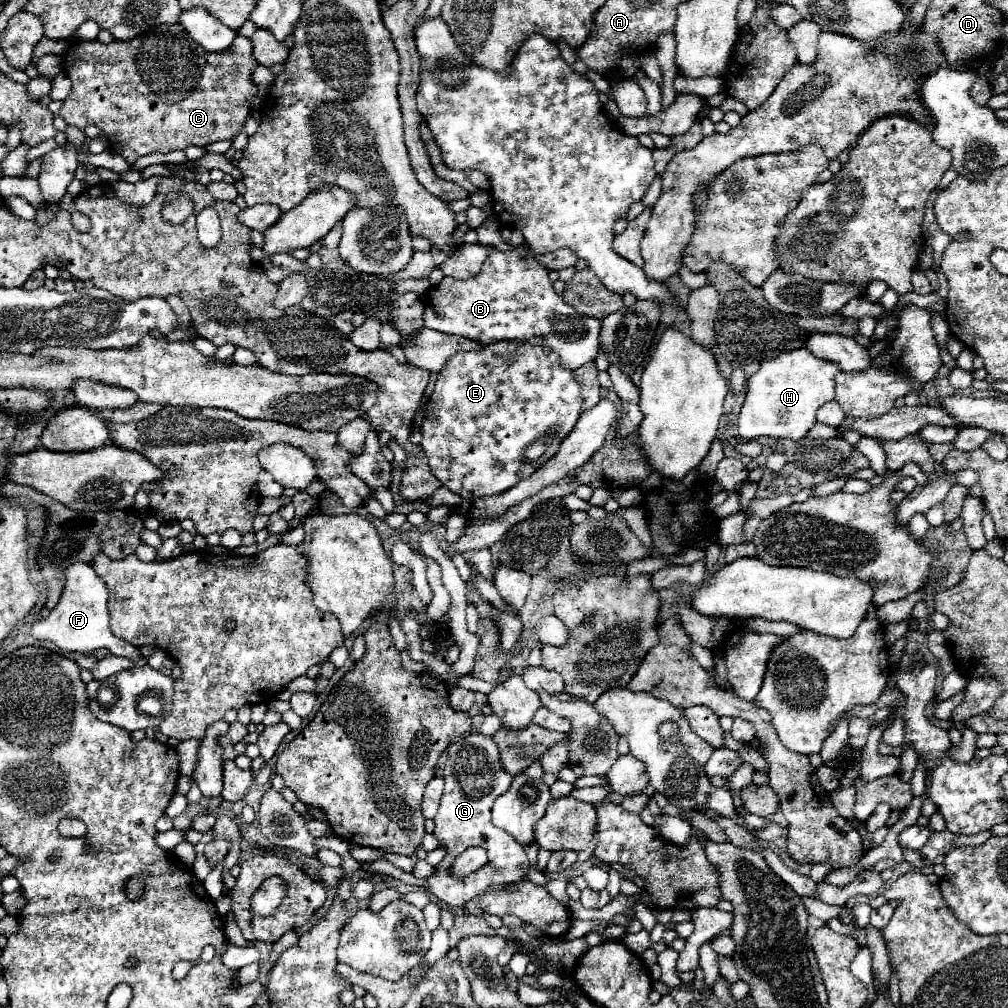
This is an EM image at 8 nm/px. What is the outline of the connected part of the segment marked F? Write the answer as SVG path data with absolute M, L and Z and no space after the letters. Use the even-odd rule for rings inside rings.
M72 563L66 569L66 585L62 591L62 597L58 605L50 611L50 615L32 627L32 635L36 639L48 639L62 651L76 651L82 655L92 655L96 649L106 647L112 655L122 655L132 661L140 661L144 655L138 647L124 643L122 639L114 637L108 623L108 587L104 587L104 581L94 573L92 565L88 563Z

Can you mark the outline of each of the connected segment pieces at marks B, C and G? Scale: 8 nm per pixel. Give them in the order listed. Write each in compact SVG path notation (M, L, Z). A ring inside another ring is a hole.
M518 247L516 251L500 251L492 249L492 255L484 261L482 271L468 279L452 279L444 277L442 283L432 285L430 291L426 293L426 319L424 325L440 331L440 333L450 333L450 335L464 335L468 339L476 339L484 345L498 343L498 341L524 341L532 345L544 347L544 351L554 351L560 355L560 365L568 371L574 371L576 367L582 367L584 363L592 363L598 357L600 351L600 319L580 315L576 313L570 305L562 301L560 295L556 295L552 281L548 277L548 271L528 255L526 247Z
M180 23L156 27L128 43L112 41L110 45L102 45L100 41L74 41L62 59L62 67L72 81L72 91L62 103L60 117L82 131L90 123L98 125L108 137L110 147L120 153L128 165L134 165L138 157L148 153L168 153L186 149L188 145L204 147L220 139L232 141L242 131L250 115L250 103L258 91L252 81L258 63L248 37L236 35L232 47L210 53L194 43Z
M470 733L464 739L450 743L448 751L444 751L442 757L440 775L444 777L446 787L440 801L440 809L436 813L434 835L442 841L442 847L448 849L448 855L436 867L434 875L426 879L426 883L430 887L430 893L436 895L440 903L454 909L464 909L468 901L482 895L492 885L506 885L520 881L528 873L530 863L526 851L516 847L516 841L506 831L494 827L490 821L490 811L496 797L506 793L512 783L512 777L500 767L500 757L492 737ZM468 847L486 849L488 863L486 867L476 871L476 875L468 875L468 879L452 879L452 875L448 875L448 867L452 865L452 859L464 853Z

